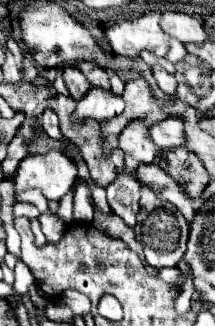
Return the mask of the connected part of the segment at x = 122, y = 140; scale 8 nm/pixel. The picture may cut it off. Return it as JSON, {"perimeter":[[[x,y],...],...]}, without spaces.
{"perimeter":[[[131,121],[119,135],[119,149],[125,155],[125,173],[133,173],[139,163],[153,163],[157,149],[147,137],[143,121]]]}

